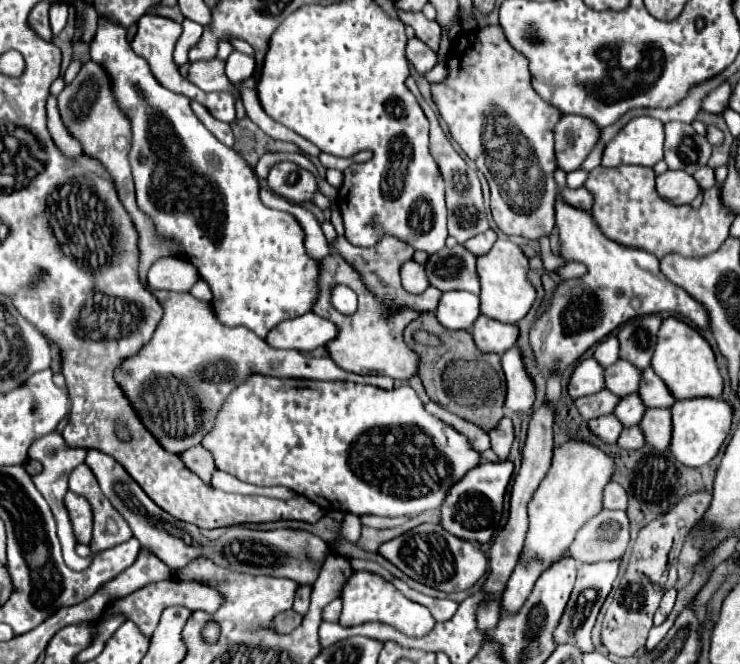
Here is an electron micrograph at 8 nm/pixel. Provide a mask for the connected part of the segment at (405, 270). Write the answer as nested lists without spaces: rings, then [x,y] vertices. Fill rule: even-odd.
[[[407,261],[401,265],[401,281],[403,281],[403,289],[409,293],[423,293],[429,287],[423,265],[415,261]]]

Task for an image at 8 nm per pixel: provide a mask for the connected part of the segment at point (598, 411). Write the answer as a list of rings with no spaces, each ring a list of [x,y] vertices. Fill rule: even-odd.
[[[607,389],[599,391],[599,393],[593,393],[591,397],[579,397],[579,399],[575,399],[575,407],[577,407],[577,411],[581,413],[581,417],[585,421],[613,413],[613,409],[615,409],[617,403],[619,403],[619,397],[615,397]]]

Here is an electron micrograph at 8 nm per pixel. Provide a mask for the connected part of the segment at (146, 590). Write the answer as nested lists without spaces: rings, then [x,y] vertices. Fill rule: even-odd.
[[[169,579],[169,581],[151,583],[151,585],[139,589],[139,591],[135,591],[135,593],[131,593],[131,595],[123,597],[123,599],[113,601],[113,605],[107,605],[107,607],[105,607],[103,615],[107,615],[107,617],[111,617],[111,615],[123,615],[123,617],[127,617],[129,621],[133,621],[135,625],[139,625],[139,631],[141,631],[145,637],[151,637],[153,631],[155,631],[155,627],[157,627],[157,623],[159,623],[161,611],[163,611],[165,607],[169,607],[169,605],[183,605],[183,607],[187,607],[187,609],[191,609],[191,611],[203,609],[203,611],[207,611],[207,613],[213,613],[213,611],[219,609],[221,597],[219,597],[219,593],[215,593],[215,589],[207,589],[205,585],[181,583],[181,581]]]

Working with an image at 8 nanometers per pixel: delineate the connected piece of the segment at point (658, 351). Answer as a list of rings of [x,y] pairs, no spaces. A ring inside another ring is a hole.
[[[665,317],[659,327],[651,367],[655,373],[659,373],[659,377],[663,379],[663,383],[667,385],[667,389],[675,399],[693,399],[693,397],[717,399],[721,395],[723,379],[715,365],[715,355],[709,343],[693,327],[675,317]]]

